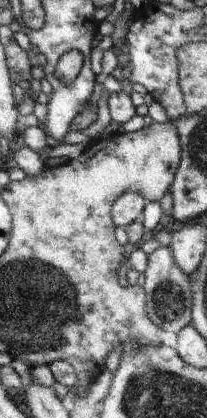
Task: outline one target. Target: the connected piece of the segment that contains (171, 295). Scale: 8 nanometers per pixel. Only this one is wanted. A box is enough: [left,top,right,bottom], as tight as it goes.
[140,246,191,334]

